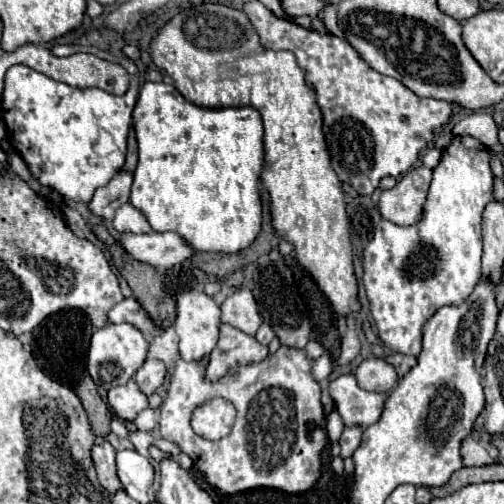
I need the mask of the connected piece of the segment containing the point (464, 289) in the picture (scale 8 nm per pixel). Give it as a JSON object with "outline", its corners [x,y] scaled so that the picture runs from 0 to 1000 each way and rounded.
{"outline":[[[901,272],[881,296],[849,375],[841,431],[825,446],[798,450],[758,435],[742,458],[738,478],[722,494],[722,573],[734,597],[734,617],[750,649],[758,681],[798,704],[825,708],[837,692],[837,649],[881,605],[917,601],[952,554],[956,466],[952,427],[968,399],[976,399],[976,339],[968,323],[968,296],[940,272]]]}

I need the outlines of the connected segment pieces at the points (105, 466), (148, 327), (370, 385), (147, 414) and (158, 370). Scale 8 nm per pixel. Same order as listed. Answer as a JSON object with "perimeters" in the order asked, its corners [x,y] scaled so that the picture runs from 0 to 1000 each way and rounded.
{"perimeters":[[[[210,871],[187,879],[187,887],[183,887],[183,915],[187,915],[190,938],[194,938],[194,954],[198,954],[198,962],[210,974],[222,974],[222,978],[242,970],[238,950],[230,942],[226,907],[230,907],[230,895],[226,895],[226,887]]],[[[266,589],[246,593],[234,605],[226,605],[214,621],[214,637],[222,637],[222,641],[258,641],[258,645],[274,649],[294,669],[313,669],[313,665],[325,661],[325,653],[313,649],[306,641],[306,633],[298,633],[298,625],[290,625],[290,613]]],[[[750,708],[722,712],[710,724],[702,744],[706,744],[710,764],[718,772],[746,776],[746,780],[774,780],[790,760],[782,728],[774,720],[766,720],[762,712],[750,712]]],[[[286,812],[270,831],[270,851],[274,855],[290,855],[290,859],[306,859],[313,851],[313,831],[310,831],[310,819],[306,812]]],[[[294,712],[266,744],[266,756],[274,760],[286,784],[302,784],[321,764],[325,748],[329,748],[329,724],[313,712]]]]}

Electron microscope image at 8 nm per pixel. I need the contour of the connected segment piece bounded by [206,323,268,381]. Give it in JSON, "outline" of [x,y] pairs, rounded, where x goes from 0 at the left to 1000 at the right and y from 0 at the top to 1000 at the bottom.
{"outline":[[[440,641],[433,685],[413,708],[409,756],[433,756],[452,736],[464,736],[488,720],[516,720],[528,708],[532,688],[520,688],[520,681],[512,681],[500,665]]]}

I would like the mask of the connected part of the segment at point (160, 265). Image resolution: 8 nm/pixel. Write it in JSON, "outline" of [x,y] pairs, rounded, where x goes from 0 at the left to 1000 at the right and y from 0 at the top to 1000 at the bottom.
{"outline":[[[345,458],[329,462],[294,462],[242,470],[242,490],[274,518],[294,522],[310,534],[337,534],[369,522],[389,498]]]}

